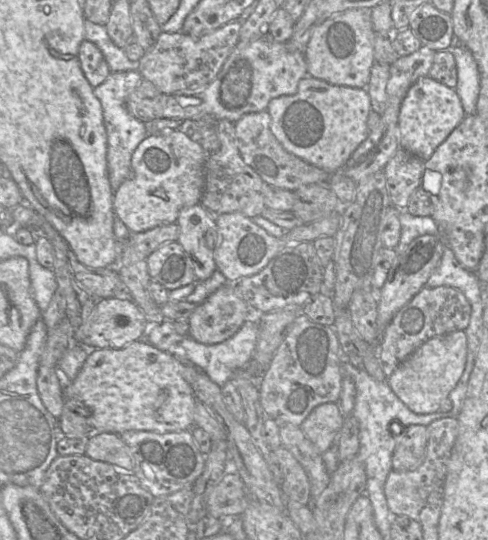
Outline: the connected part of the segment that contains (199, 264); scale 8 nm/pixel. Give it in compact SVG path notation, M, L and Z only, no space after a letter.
M196 204L194 206L181 209L176 220L176 224L179 227L177 242L182 245L185 252L192 260L196 280L206 280L210 278L217 270L217 267L213 257L214 249L209 248L206 245L205 234L208 231L214 231L216 236L218 236L215 217L211 217L200 204Z

